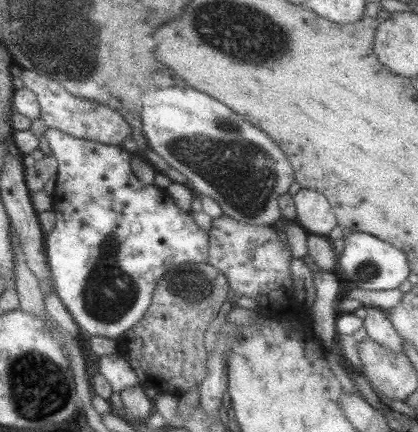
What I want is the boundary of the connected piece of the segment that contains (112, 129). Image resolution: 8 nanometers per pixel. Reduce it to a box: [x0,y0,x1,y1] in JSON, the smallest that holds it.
[18,68,131,146]

